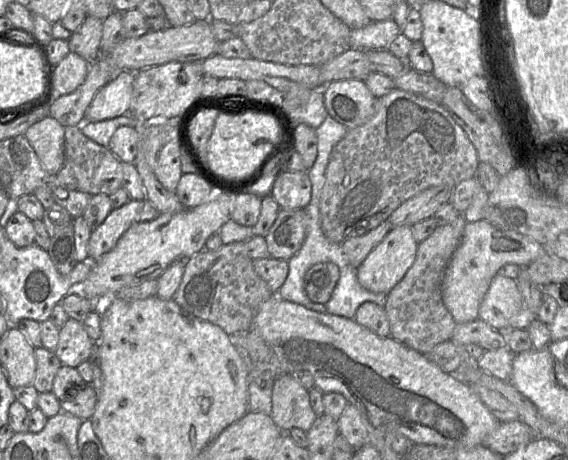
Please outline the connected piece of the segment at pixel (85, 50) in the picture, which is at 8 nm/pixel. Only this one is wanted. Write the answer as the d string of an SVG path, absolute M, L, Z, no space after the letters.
M87 16L79 29L74 32L69 42L70 52L93 63L100 56L100 41L102 38L103 20Z

